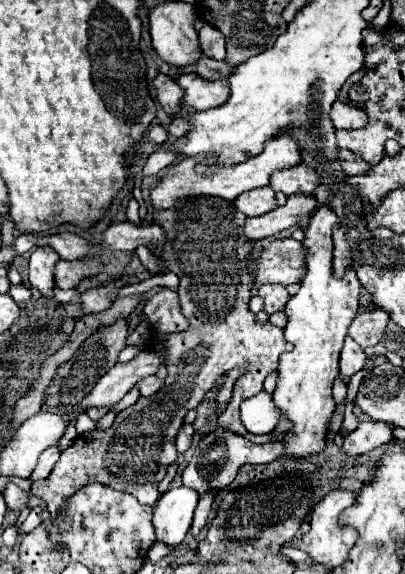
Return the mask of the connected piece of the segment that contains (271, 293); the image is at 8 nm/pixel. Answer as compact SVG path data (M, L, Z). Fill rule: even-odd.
M266 284L258 290L258 294L264 298L264 312L274 314L278 310L284 310L288 302L288 292L280 284Z

